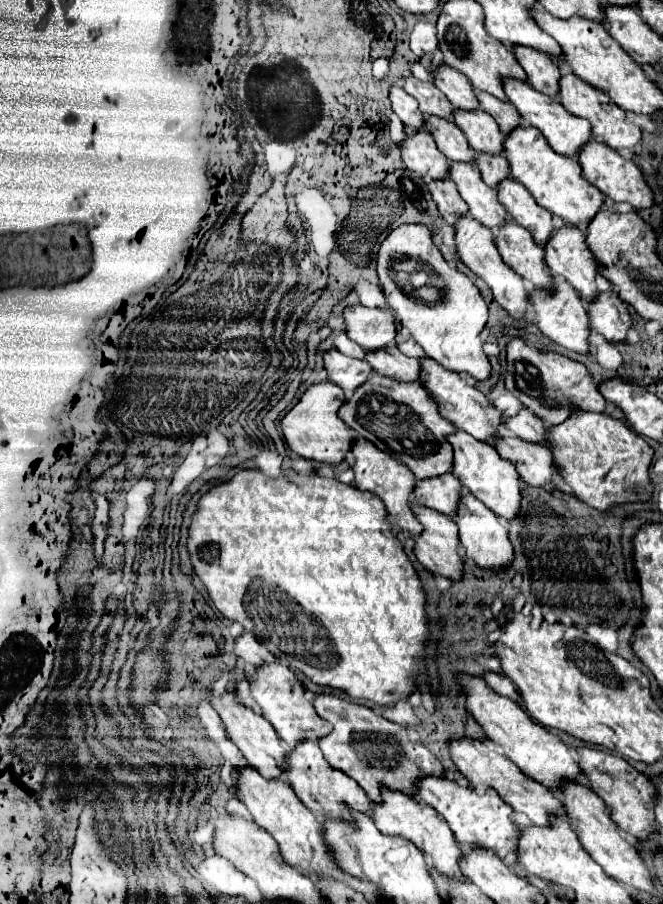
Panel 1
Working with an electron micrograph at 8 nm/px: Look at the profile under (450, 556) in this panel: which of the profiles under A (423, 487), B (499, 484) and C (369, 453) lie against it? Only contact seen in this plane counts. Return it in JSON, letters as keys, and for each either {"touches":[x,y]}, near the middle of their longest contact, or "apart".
{"A":{"touches":[431,507]},"B":"apart","C":{"touches":[416,518]}}

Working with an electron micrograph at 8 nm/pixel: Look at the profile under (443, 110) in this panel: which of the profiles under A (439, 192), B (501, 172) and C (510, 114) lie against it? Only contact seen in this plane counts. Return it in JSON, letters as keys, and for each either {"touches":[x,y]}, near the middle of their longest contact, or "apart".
{"A":"apart","B":"apart","C":"apart"}

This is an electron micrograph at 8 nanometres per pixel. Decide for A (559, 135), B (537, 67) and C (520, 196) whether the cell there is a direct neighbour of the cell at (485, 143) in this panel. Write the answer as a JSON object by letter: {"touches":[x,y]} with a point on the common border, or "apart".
{"A":"apart","B":"apart","C":"apart"}

